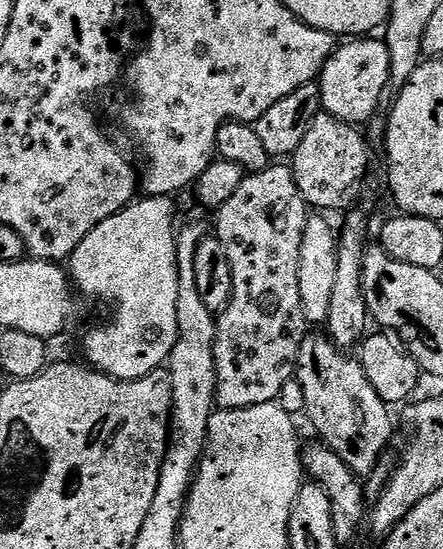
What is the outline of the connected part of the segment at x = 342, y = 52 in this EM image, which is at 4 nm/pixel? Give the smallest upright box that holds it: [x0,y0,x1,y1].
[317,39,391,127]

